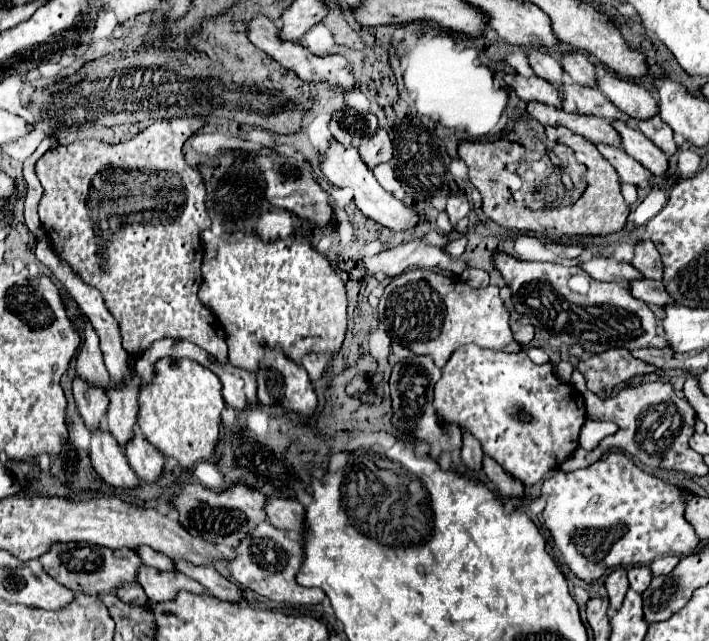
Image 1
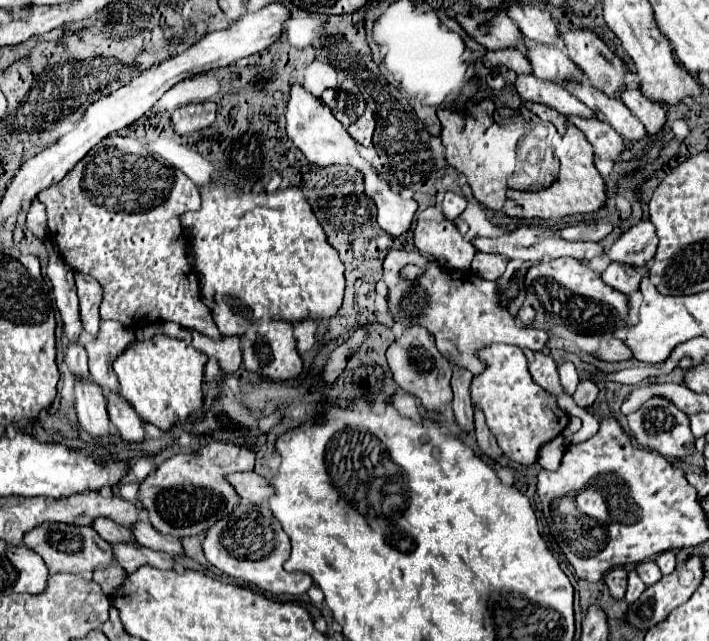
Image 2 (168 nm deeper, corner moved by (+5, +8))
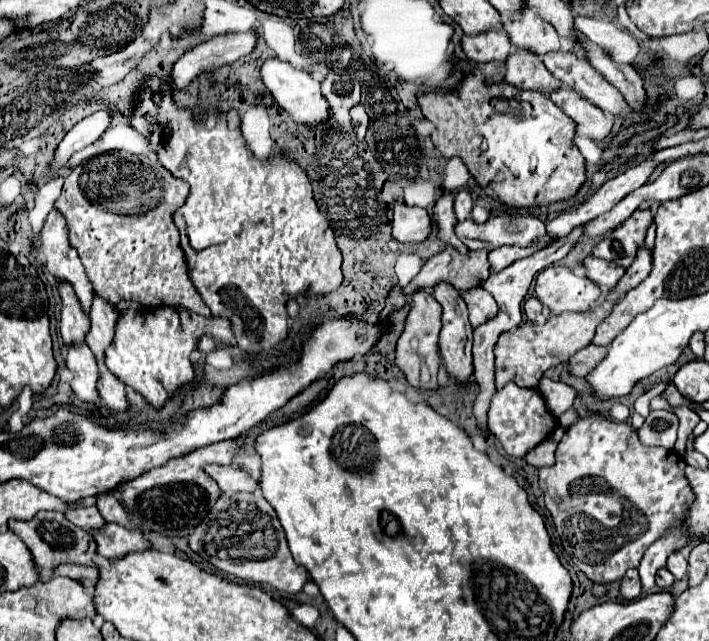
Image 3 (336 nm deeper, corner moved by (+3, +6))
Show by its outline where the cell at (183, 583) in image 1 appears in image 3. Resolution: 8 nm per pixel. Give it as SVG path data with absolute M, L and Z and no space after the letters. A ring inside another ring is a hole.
M106 523L104 529L94 531L98 555L106 559L126 557L130 551L148 551L152 545L140 531L128 531L116 523Z

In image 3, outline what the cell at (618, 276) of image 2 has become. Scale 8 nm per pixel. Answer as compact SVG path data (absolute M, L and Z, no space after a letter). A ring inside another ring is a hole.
M594 255L584 259L584 267L588 269L588 279L608 289L614 289L618 285L618 279L622 279L622 275L626 273L624 267L618 267L616 263L610 263L610 261L602 261Z

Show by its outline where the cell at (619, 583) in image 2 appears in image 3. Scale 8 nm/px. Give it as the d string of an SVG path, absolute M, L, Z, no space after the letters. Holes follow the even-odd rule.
M636 569L626 571L626 575L620 581L620 593L628 601L636 599L642 593L642 585L640 585L640 577L638 577L638 571Z

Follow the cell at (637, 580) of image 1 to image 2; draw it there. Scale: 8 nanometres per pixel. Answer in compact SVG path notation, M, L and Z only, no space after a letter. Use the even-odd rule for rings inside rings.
M644 561L640 565L636 565L636 571L640 573L640 579L646 583L646 585L652 585L656 581L660 581L662 573L658 569L658 565L654 561Z

